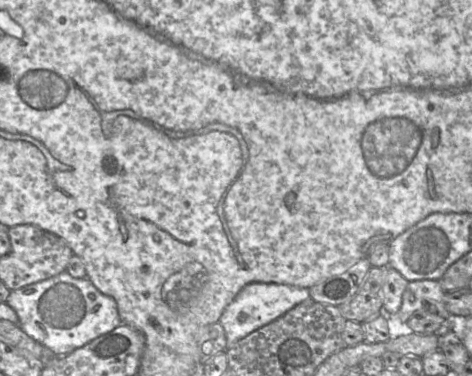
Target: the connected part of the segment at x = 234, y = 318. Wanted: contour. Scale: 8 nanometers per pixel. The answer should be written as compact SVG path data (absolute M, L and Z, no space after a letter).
M251 282L245 285L225 307L219 319L219 323L225 330L227 348L255 330L281 317L308 298L311 298L309 289L305 287L263 282Z

